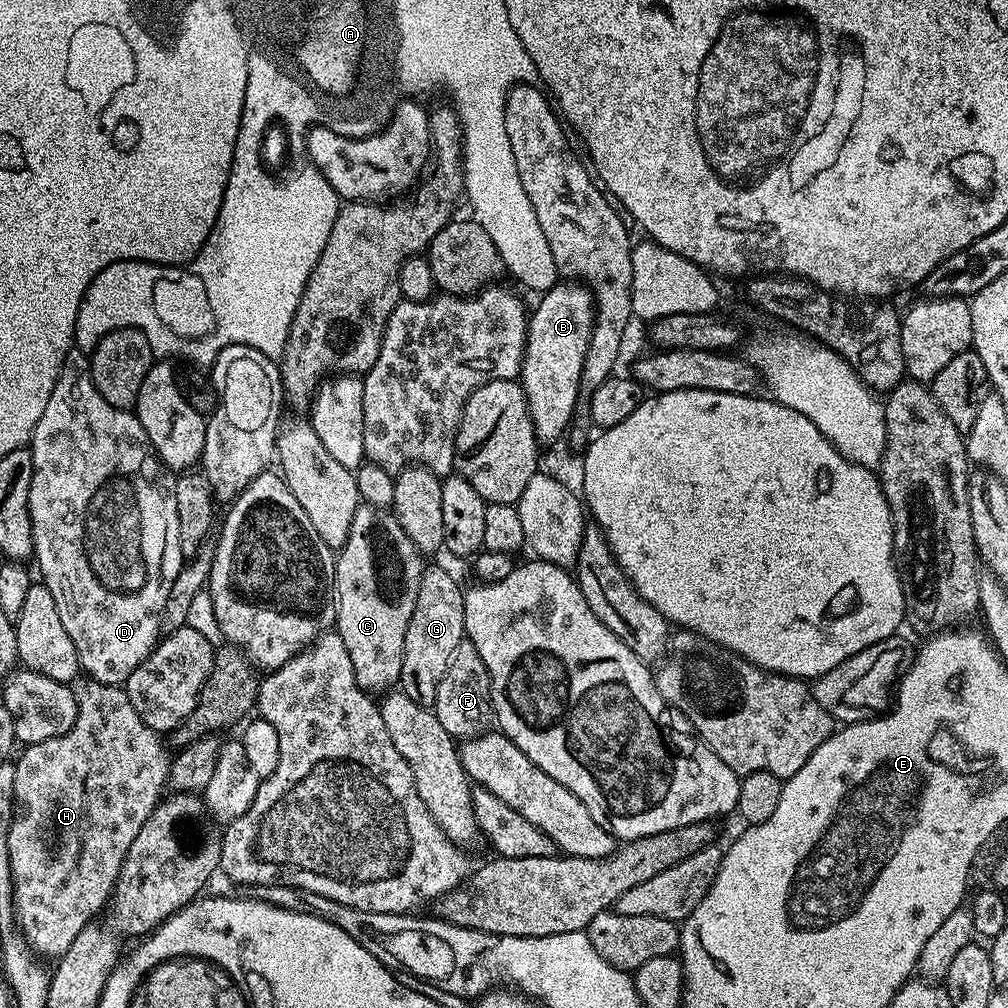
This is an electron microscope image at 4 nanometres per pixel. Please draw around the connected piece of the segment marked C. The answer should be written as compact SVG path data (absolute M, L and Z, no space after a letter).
M361 503L360 508L354 514L354 522L350 524L350 534L343 546L338 549L336 557L336 577L334 578L334 586L336 587L336 623L334 630L342 638L342 642L346 642L346 651L350 653L350 662L354 662L356 681L363 692L369 694L380 692L379 694L384 694L389 690L395 689L400 683L402 654L406 650L406 626L410 626L410 614L414 614L414 602L418 602L418 586L422 582L422 574L426 567L426 561L424 560L425 557L416 549L414 542L406 534L406 530L402 530L402 526L395 514L387 508L375 508L370 504Z

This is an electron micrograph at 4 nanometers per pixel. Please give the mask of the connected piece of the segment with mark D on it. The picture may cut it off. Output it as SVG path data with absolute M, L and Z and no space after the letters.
M73 350L64 360L62 370L58 374L58 382L54 386L54 394L50 394L50 402L46 402L46 411L38 418L38 426L34 430L31 442L32 477L30 478L30 522L32 523L32 551L34 561L40 567L39 579L54 594L54 606L58 606L58 614L62 617L62 626L66 634L70 634L70 642L74 642L74 650L78 650L81 669L91 679L103 684L117 686L127 685L130 674L146 662L148 655L154 651L162 636L162 617L166 598L178 578L186 557L182 554L178 542L178 498L174 498L176 476L160 461L154 450L146 430L142 430L142 422L131 411L115 408L98 394L92 381L90 360L85 353Z

